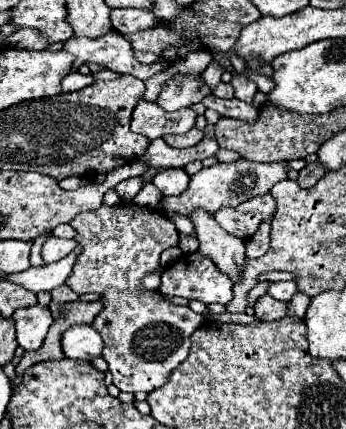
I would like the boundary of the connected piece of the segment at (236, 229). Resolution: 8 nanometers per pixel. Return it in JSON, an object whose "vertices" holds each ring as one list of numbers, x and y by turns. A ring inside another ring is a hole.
{"vertices":[[269,194,255,196,237,208,221,208,215,214,217,224,241,240,251,238,257,232,257,226,275,214,275,200]]}

